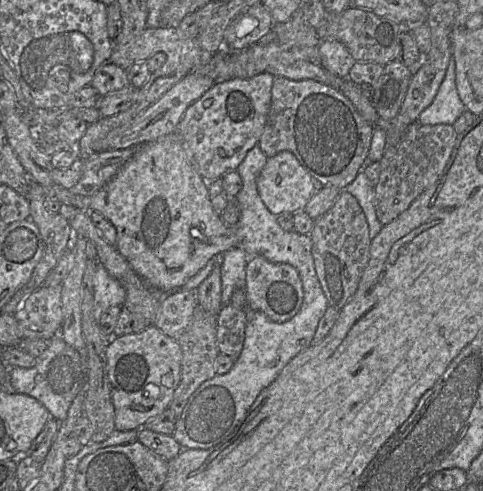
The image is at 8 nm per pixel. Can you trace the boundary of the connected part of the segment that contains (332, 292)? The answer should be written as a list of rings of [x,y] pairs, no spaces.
[[[342,190],[334,205],[314,221],[310,236],[314,267],[321,288],[328,305],[340,310],[356,292],[370,255],[369,227],[357,199]]]

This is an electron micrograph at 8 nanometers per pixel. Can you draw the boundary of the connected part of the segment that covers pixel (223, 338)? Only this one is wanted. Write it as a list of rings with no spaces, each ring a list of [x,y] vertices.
[[[225,304],[217,314],[216,340],[219,352],[236,360],[243,349],[246,328],[246,309]]]

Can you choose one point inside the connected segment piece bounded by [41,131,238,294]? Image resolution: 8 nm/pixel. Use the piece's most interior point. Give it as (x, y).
(154, 200)

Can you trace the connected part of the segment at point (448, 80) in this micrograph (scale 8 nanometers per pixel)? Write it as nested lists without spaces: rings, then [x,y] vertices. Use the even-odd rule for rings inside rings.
[[[452,57],[433,102],[421,112],[417,122],[423,125],[452,125],[465,110],[456,87],[455,60]]]

